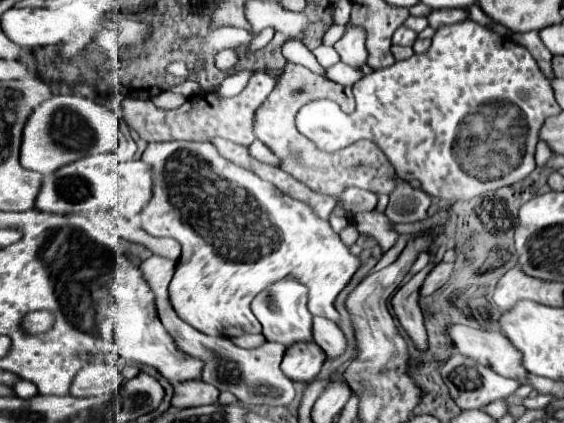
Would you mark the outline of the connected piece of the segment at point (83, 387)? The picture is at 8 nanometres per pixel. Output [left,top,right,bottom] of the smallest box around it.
[71,363,123,397]

